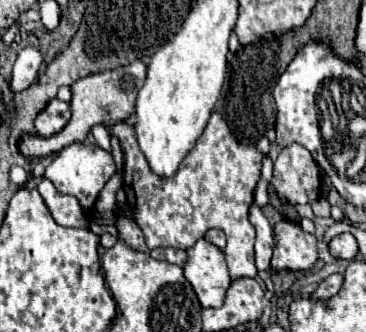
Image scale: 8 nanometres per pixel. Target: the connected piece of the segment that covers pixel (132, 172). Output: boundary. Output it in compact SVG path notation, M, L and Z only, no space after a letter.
M213 111L211 119L197 139L195 147L181 161L177 173L169 179L163 179L151 173L143 151L139 149L135 127L127 121L107 125L109 135L115 135L121 141L125 153L125 171L123 171L123 191L127 203L135 213L133 219L141 227L147 247L175 247L191 249L207 229L217 227L227 237L225 261L229 265L231 279L255 277L255 259L253 259L253 241L255 227L249 223L249 207L253 203L253 193L261 177L261 151L255 145L243 145L231 133L227 121L221 113Z

